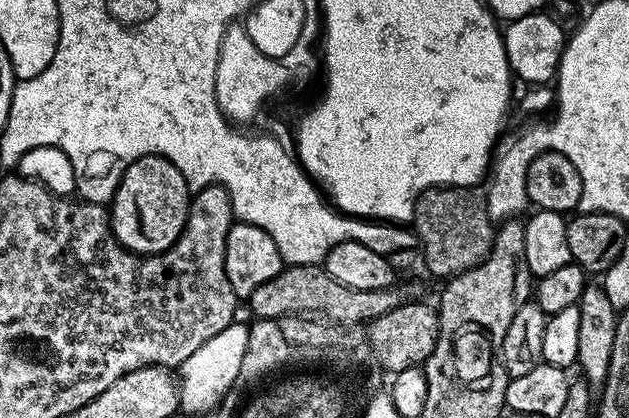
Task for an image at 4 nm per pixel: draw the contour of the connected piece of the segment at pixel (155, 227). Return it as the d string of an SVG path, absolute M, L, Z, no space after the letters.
M146 155L129 165L109 204L111 232L126 251L159 255L168 251L183 231L193 193L177 165L160 155Z

